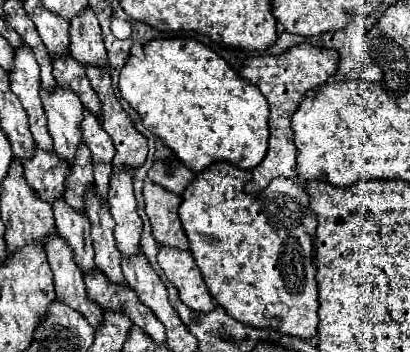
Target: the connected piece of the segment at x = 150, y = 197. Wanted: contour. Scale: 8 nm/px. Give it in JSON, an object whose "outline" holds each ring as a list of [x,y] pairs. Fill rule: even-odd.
{"outline":[[[147,180],[143,186],[143,198],[145,198],[145,212],[151,222],[153,238],[163,246],[185,250],[189,246],[189,240],[177,216],[181,196],[171,194],[163,186]]]}

